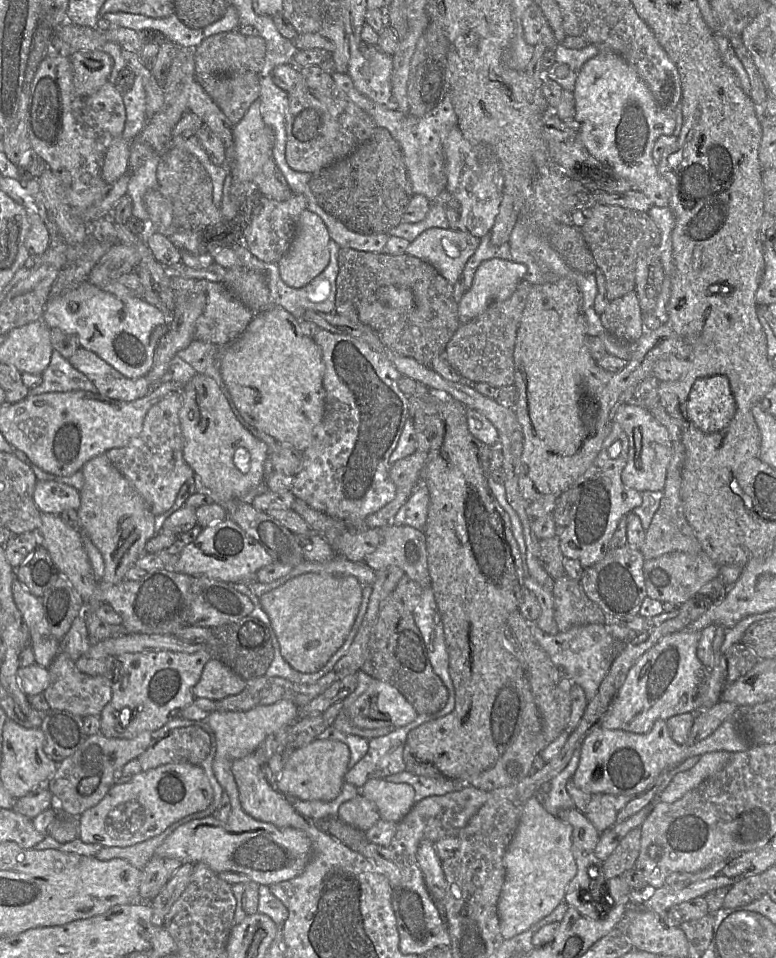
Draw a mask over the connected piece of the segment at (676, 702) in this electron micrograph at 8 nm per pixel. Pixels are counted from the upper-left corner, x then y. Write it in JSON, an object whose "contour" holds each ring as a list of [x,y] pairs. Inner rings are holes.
{"contour":[[[701,631],[675,632],[646,651],[630,669],[617,698],[601,719],[600,727],[646,734],[659,719],[702,711],[701,697],[707,692],[710,669],[697,657],[700,637]]]}

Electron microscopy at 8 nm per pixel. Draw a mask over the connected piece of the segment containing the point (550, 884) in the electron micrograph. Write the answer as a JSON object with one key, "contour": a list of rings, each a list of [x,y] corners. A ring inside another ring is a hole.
{"contour":[[[535,797],[524,804],[514,836],[504,855],[505,881],[498,900],[504,940],[526,931],[564,902],[566,889],[577,873],[572,852],[573,827],[546,811]]]}

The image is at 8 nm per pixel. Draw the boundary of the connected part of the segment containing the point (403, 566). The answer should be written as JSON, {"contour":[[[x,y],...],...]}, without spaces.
{"contour":[[[391,523],[380,531],[381,541],[375,551],[365,557],[365,563],[375,572],[396,565],[422,588],[430,586],[423,531]]]}

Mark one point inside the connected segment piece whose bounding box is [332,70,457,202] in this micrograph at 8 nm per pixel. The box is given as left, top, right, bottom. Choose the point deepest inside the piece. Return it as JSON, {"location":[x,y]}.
{"location":[420,139]}

